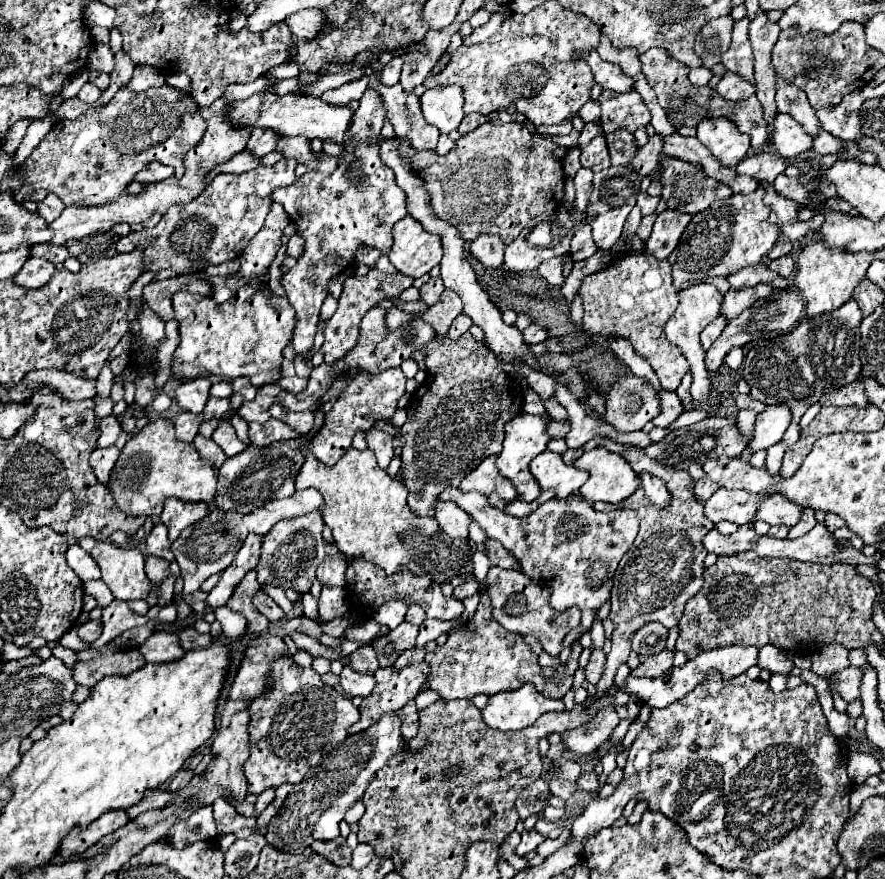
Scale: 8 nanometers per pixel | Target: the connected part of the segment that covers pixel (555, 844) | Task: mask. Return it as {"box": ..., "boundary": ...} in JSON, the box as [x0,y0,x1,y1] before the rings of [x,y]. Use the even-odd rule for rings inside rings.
{"box":[537,829,567,857],"boundary":[[[563,829],[563,833],[561,833],[559,839],[545,839],[545,841],[537,847],[537,853],[539,853],[541,857],[549,857],[549,855],[555,853],[557,849],[561,849],[563,843],[567,843],[567,829]]]}

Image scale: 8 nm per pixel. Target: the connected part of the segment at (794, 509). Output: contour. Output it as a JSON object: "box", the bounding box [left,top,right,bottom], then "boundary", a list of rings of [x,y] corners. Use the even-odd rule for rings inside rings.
{"box":[755,495,803,527],"boundary":[[[771,495],[761,501],[761,507],[757,511],[755,519],[763,519],[769,525],[787,525],[793,527],[801,521],[803,507],[797,507],[791,499],[785,499],[783,495]]]}

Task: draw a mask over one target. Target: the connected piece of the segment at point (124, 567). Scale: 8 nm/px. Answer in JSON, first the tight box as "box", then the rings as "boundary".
{"box":[79,539,153,601],"boundary":[[[81,539],[79,545],[95,559],[95,563],[99,565],[101,569],[101,579],[107,583],[107,587],[111,589],[113,597],[115,599],[123,599],[123,601],[129,601],[129,599],[147,599],[151,589],[153,589],[153,583],[147,579],[145,575],[145,555],[137,549],[137,547],[129,547],[129,549],[123,549],[123,547],[117,547],[113,543],[103,543],[103,541],[97,541],[97,539]]]}

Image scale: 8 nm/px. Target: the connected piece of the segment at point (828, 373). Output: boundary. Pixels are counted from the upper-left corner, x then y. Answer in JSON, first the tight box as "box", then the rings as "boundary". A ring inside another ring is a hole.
{"box":[743,299,861,475],"boundary":[[[853,299],[843,303],[837,311],[829,315],[817,315],[817,319],[803,317],[787,335],[779,335],[773,339],[761,339],[751,343],[751,349],[743,361],[743,379],[751,387],[751,397],[765,401],[767,405],[787,405],[793,413],[793,421],[785,431],[783,439],[767,449],[765,469],[771,475],[779,475],[781,461],[785,451],[797,441],[801,429],[799,421],[803,413],[821,399],[823,393],[831,393],[849,381],[859,379],[861,361],[859,361],[859,325],[861,325],[861,309]]]}

